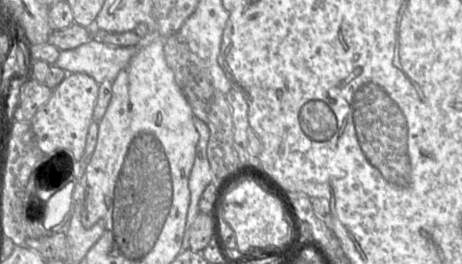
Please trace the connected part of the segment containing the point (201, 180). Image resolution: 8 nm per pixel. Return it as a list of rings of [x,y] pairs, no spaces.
[[[194,116],[194,126],[199,133],[196,146],[196,157],[189,176],[190,204],[186,218],[186,232],[184,237],[189,237],[190,229],[199,211],[199,200],[205,188],[215,180],[215,175],[210,167],[207,157],[207,145],[210,137],[208,125]]]

